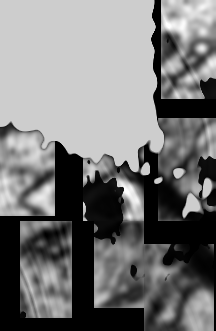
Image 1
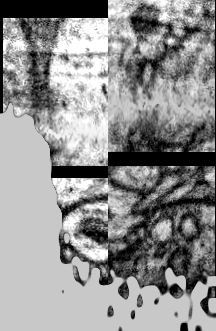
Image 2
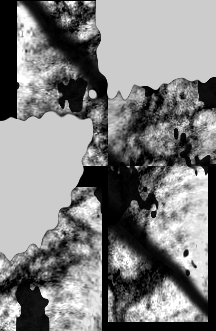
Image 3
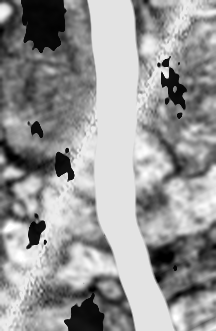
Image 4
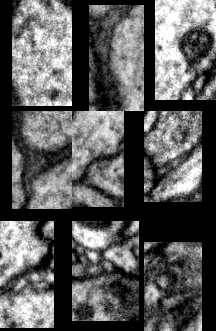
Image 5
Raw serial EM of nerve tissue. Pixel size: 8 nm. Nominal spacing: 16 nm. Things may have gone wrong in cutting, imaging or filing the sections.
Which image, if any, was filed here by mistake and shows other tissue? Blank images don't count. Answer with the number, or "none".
4

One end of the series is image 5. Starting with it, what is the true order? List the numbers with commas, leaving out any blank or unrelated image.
5, 1, 2, 3

